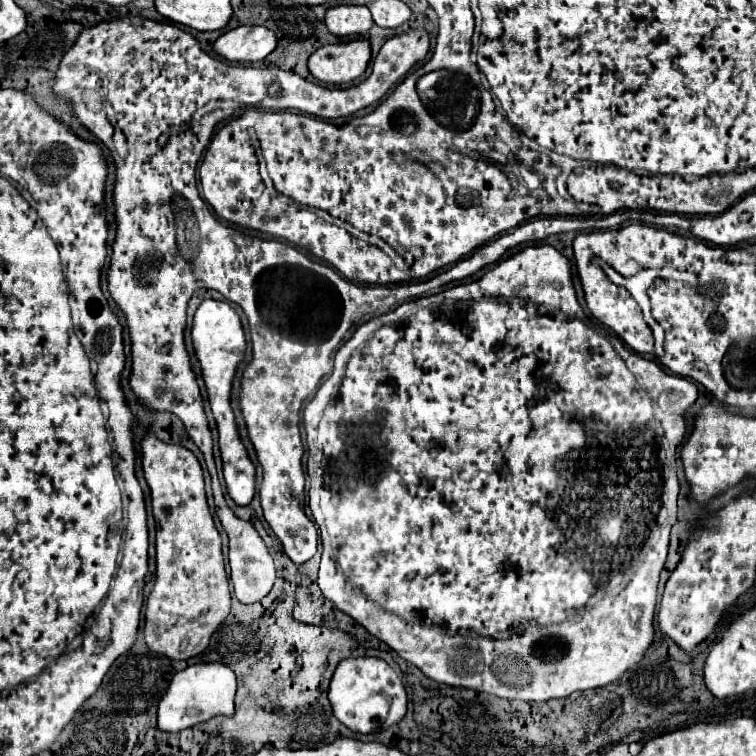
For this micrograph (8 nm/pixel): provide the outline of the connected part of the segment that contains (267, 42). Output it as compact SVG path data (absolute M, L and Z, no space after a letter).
M241 25L223 33L213 51L231 63L255 63L265 59L277 45L275 33L259 25Z

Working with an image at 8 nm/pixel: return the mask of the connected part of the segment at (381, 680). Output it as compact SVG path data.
M349 657L339 661L327 691L333 715L351 731L371 733L387 729L399 723L407 711L407 693L397 677L397 673L389 667L387 661L377 657Z

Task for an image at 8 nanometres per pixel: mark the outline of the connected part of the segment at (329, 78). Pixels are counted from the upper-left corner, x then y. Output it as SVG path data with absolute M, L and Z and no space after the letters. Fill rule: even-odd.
M369 41L325 45L309 57L309 73L325 85L347 85L359 79L371 61Z

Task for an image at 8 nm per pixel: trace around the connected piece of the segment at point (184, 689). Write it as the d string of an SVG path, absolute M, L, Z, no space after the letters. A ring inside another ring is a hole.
M195 663L173 675L171 685L159 701L157 725L161 731L179 733L209 721L215 715L233 715L235 697L235 673L221 663Z

